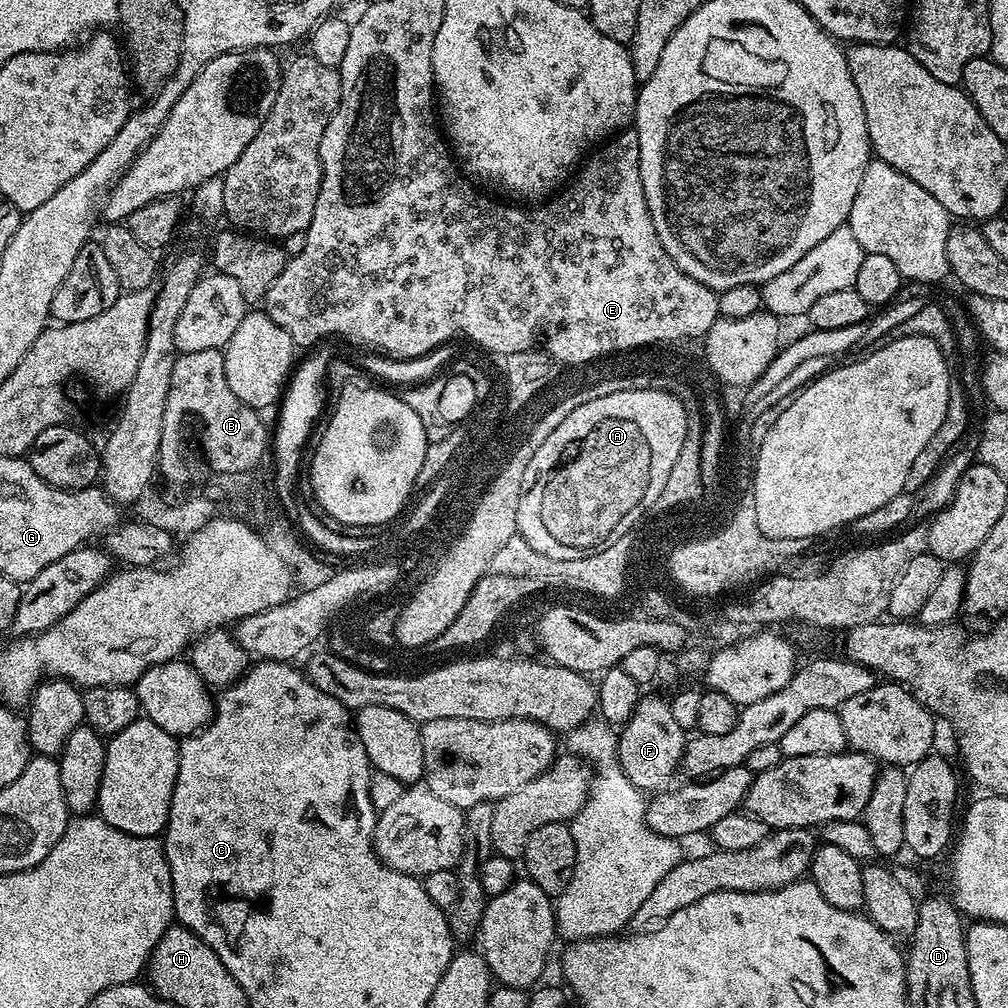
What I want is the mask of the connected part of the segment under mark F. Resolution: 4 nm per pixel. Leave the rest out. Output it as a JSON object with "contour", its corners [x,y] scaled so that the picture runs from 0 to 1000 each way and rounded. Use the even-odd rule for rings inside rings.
{"contour":[[[636,689],[631,706],[617,719],[613,726],[611,735],[611,751],[625,776],[640,788],[650,788],[661,786],[668,781],[667,769],[673,766],[679,753],[679,743],[681,741],[681,724],[673,720],[669,713],[669,708],[665,708],[665,697],[662,693],[658,694],[655,690]]]}

